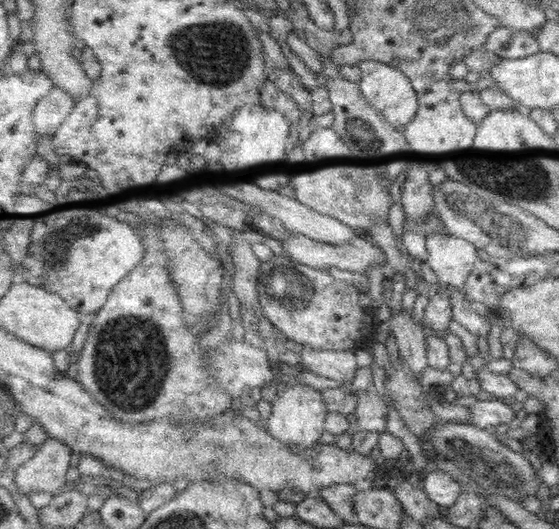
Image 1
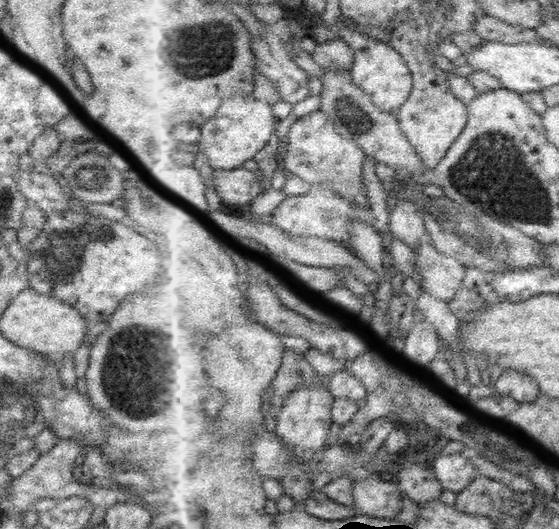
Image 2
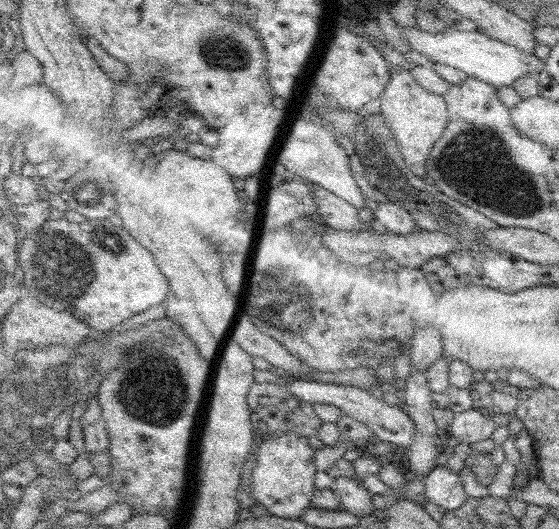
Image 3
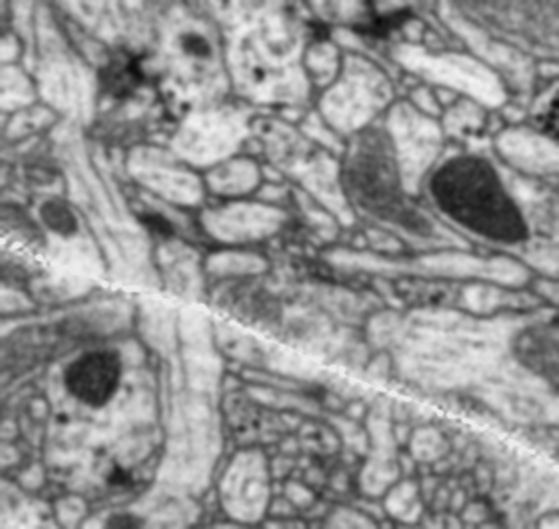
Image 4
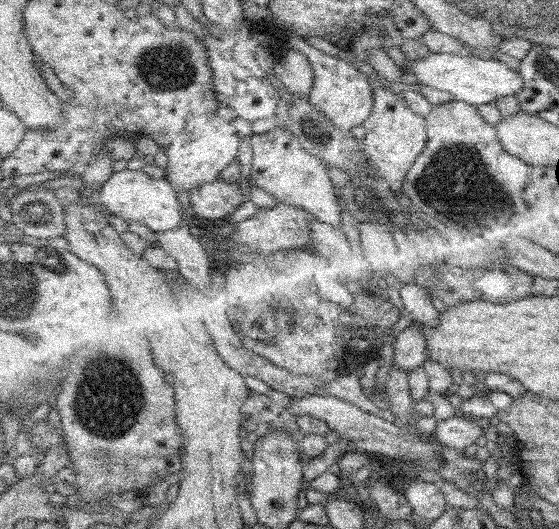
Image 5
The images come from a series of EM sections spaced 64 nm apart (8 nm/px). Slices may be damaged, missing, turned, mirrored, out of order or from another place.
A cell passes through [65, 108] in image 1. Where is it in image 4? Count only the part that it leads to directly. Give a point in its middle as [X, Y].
[14, 90]

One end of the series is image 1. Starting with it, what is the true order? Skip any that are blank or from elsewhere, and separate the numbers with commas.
1, 2, 5, 3, 4

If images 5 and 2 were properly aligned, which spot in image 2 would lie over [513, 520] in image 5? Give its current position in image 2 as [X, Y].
[543, 488]

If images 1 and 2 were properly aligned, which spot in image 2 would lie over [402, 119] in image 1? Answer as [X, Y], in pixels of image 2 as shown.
[395, 99]

